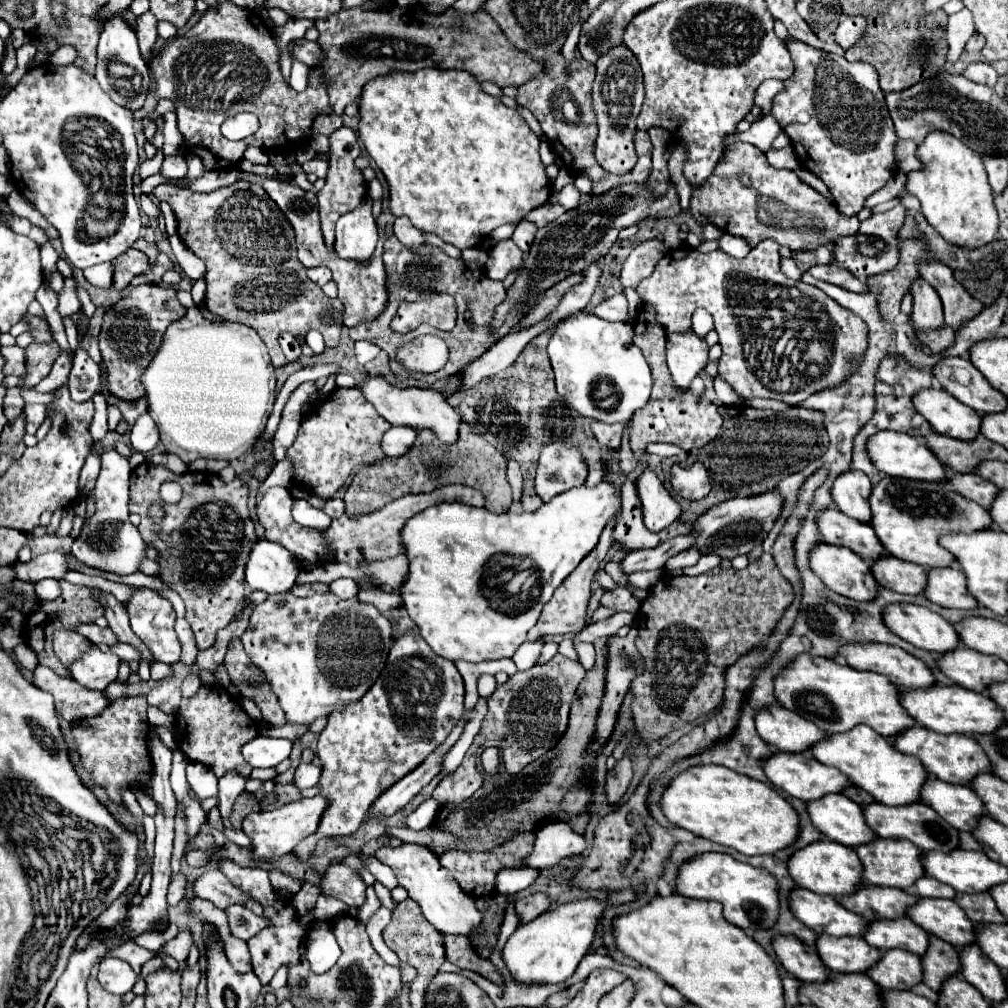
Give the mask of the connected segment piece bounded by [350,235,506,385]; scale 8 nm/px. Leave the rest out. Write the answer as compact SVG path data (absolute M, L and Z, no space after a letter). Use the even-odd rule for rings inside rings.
M390 235L386 239L382 259L384 259L386 279L388 279L388 303L386 303L382 315L378 315L376 319L360 323L360 325L350 329L350 337L354 341L364 339L364 341L376 343L380 349L384 349L390 355L390 363L400 365L400 361L396 359L400 343L398 343L398 339L390 339L390 321L392 321L392 317L394 317L394 313L398 309L398 303L416 301L416 299L420 299L424 295L430 295L430 293L448 293L448 295L452 295L456 299L456 307L458 307L456 327L452 331L438 331L438 335L446 341L448 351L450 351L448 363L436 373L418 373L414 377L424 379L430 385L430 383L434 383L440 377L454 375L458 369L462 369L466 363L470 363L474 359L478 359L486 349L490 349L496 343L496 335L492 331L492 321L494 321L496 307L504 301L504 293L506 291L504 291L502 281L488 279L486 269L484 269L482 263L478 263L478 261L468 263L462 257L458 257L458 259L448 257L440 247L428 245L428 243L418 247L418 249L408 249L406 245L402 245L398 241L396 235ZM466 309L472 311L472 321L464 319L464 311Z

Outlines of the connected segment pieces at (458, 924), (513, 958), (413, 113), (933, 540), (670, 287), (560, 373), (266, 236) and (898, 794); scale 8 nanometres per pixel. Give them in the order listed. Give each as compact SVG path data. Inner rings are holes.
M402 843L400 847L382 845L376 851L376 857L388 867L392 867L398 883L408 891L410 899L414 899L420 905L424 917L440 933L454 933L454 935L460 933L468 937L482 921L482 915L474 907L474 899L470 895L464 895L458 881L454 881L454 877L450 877L450 873L442 869L442 865L438 863L438 857L428 847L416 845L416 843Z
M594 899L566 903L542 913L526 925L518 925L502 949L502 961L506 963L514 981L520 985L564 983L576 971L582 955L586 955L604 907L606 903L596 903Z
M392 71L368 81L360 95L358 135L390 185L390 211L396 217L410 217L414 227L436 233L458 249L476 247L496 227L520 221L532 209L544 205L552 191L538 155L540 137L516 109L484 93L476 77L466 71Z
M884 477L880 483L872 487L870 509L872 509L872 527L880 543L886 547L886 551L894 553L894 557L926 565L926 569L952 565L952 555L938 545L938 537L942 533L952 531L970 533L972 529L990 527L990 515L984 507L980 507L974 501L966 503L966 499L954 493L950 487L932 481Z
M762 241L758 243L754 249L750 249L750 253L742 259L736 259L736 257L730 257L728 253L724 253L722 249L716 249L716 251L710 251L710 253L700 253L698 249L690 249L690 247L680 247L680 249L674 249L674 251L668 251L656 265L654 273L644 279L640 285L638 285L638 295L642 297L644 303L654 303L656 305L656 313L658 313L658 323L668 331L668 333L676 333L676 331L690 331L692 327L692 313L696 307L704 307L706 311L712 313L714 317L714 329L718 331L718 337L720 337L720 345L722 345L722 361L720 361L720 375L732 385L732 389L740 395L740 397L768 397L768 399L778 399L778 401L784 401L788 405L798 405L800 401L804 401L810 393L816 393L818 389L824 389L826 385L838 385L838 381L844 381L846 379L846 373L850 373L852 369L852 359L860 357L866 349L866 325L864 321L860 321L860 317L852 315L852 311L840 307L836 301L832 301L826 293L822 293L820 289L812 287L812 285L806 285L802 281L792 281L788 279L786 275L780 273L780 253L778 253L778 243L776 241Z
M578 311L556 323L546 349L556 375L558 395L562 395L580 415L604 423L626 425L632 413L646 405L652 377L644 353L632 341L632 323L608 321L594 313ZM606 377L618 397L614 405L602 405L602 399L596 397L596 387L600 379Z
M238 181L212 193L158 185L154 197L170 203L176 213L180 239L206 263L208 311L226 321L256 329L268 347L274 367L286 363L278 345L282 331L298 337L306 335L308 329L318 329L324 335L326 347L340 343L342 303L326 297L324 291L308 279L306 267L296 257L294 229L262 185Z
M856 725L846 733L832 733L810 745L810 755L824 765L840 769L856 787L868 791L878 803L902 805L910 801L920 801L920 787L928 775L922 763L910 755L892 749L890 739L882 737L868 725Z

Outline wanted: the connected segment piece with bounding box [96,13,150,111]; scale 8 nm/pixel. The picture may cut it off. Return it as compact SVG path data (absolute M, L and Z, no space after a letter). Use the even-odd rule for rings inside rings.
M114 13L114 15L110 15L110 17L104 21L104 27L102 27L102 33L100 33L100 43L98 43L96 79L98 79L98 83L102 85L102 89L106 89L106 91L110 93L110 97L112 97L118 105L124 105L124 107L128 107L128 109L132 109L132 111L136 111L136 109L142 107L142 103L144 103L144 99L146 99L146 93L148 93L148 89L150 89L148 65L146 65L146 61L140 57L138 41L136 41L136 33L134 33L134 29L130 27L130 23L122 17L122 13ZM114 57L116 57L118 61L122 61L122 63L132 65L132 67L134 67L134 69L144 77L144 81L142 81L142 91L140 91L138 95L134 95L134 97L122 97L122 95L120 95L120 93L118 93L118 91L108 83L108 63L110 63Z

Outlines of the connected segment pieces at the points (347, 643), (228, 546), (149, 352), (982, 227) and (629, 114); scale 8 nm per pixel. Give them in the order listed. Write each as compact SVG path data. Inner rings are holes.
M276 593L268 595L264 603L254 607L248 629L240 639L248 657L264 673L276 693L278 703L286 713L286 721L310 725L318 717L342 711L366 695L386 665L386 657L392 647L390 631L390 621L370 603L360 603L358 599L344 601L332 593L304 599L292 593Z
M142 463L132 471L130 477L130 513L140 513L142 523L138 525L138 531L142 533L144 541L152 543L160 551L160 577L172 585L172 589L178 591L178 595L186 603L186 621L190 623L198 649L210 649L214 645L216 633L226 627L234 615L238 601L246 595L244 589L244 565L246 557L250 553L250 545L254 545L256 535L254 535L254 525L250 521L250 513L246 509L246 497L248 497L248 487L240 481L234 479L232 483L224 483L216 473L202 471L202 473L182 473L176 475L164 465L152 465L152 463ZM164 481L176 481L182 485L184 495L176 505L166 503L166 519L162 523L152 521L148 515L152 505L164 503L158 489ZM156 531L162 531L162 537L154 537Z
M138 285L130 295L122 297L110 311L104 313L104 323L100 331L100 351L108 367L108 389L120 399L138 399L144 395L144 385L140 381L142 371L150 365L156 349L160 347L166 327L180 319L186 307L176 299L174 287L162 285Z
M932 131L926 135L924 143L918 145L916 157L922 161L920 171L908 173L906 189L914 193L922 203L922 213L928 219L928 223L948 241L960 247L980 247L994 239L998 231L998 213L994 207L994 191L990 189L990 183L986 181L986 171L982 165L982 159L978 153L974 153L968 145L958 141L958 137L946 133L946 131Z
M624 43L610 47L608 53L600 55L596 61L596 79L592 89L594 99L594 111L598 119L598 137L596 137L596 159L598 163L608 171L622 175L634 167L636 153L632 145L634 129L636 129L636 117L642 109L644 99L644 87L642 87L642 71L638 65L638 59L630 49L626 49Z

